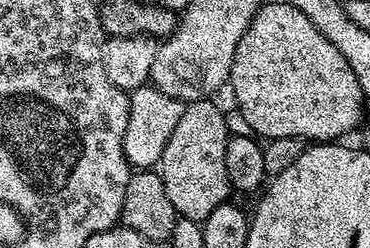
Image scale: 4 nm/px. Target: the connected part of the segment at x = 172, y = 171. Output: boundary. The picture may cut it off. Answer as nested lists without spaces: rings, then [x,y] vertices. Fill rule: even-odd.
[[[211,98],[193,100],[184,107],[181,122],[177,122],[173,138],[169,138],[157,165],[176,217],[202,222],[217,206],[228,203],[230,196],[227,195],[232,195],[233,189],[225,170],[225,146],[229,139],[227,120]]]

